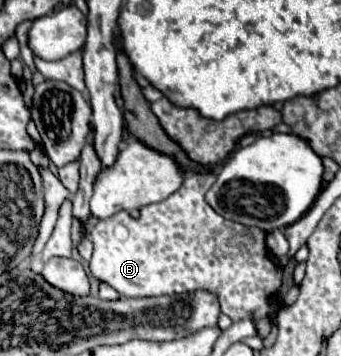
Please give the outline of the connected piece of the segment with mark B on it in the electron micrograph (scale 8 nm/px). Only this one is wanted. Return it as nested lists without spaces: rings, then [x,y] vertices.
[[[210,170],[188,172],[182,188],[174,192],[168,200],[148,204],[140,208],[140,216],[134,218],[128,212],[112,214],[100,220],[92,228],[94,254],[90,260],[90,272],[100,280],[110,284],[120,296],[126,298],[142,298],[142,296],[172,296],[196,290],[208,290],[220,302],[220,310],[232,318],[232,322],[240,322],[250,318],[258,322],[270,316],[270,322],[278,326],[278,316],[272,310],[272,296],[282,286],[282,270],[266,248],[266,232],[262,228],[244,226],[240,222],[232,222],[222,218],[208,202],[206,192],[216,180],[216,174]]]

